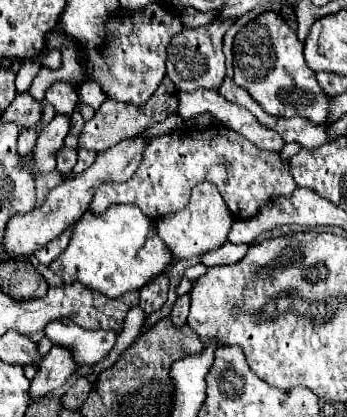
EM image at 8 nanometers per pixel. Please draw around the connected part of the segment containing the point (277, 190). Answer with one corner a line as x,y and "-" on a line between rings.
211,126
211,130
185,130
153,138
147,144
143,162
133,178
121,184
99,186
89,208
93,212
103,212
111,204
135,204
145,216
157,220
183,210
193,186
205,180
219,188
231,214
241,220
255,216
269,200
289,196
297,188
289,172
289,164
281,162
279,152
261,150
243,134
225,126

